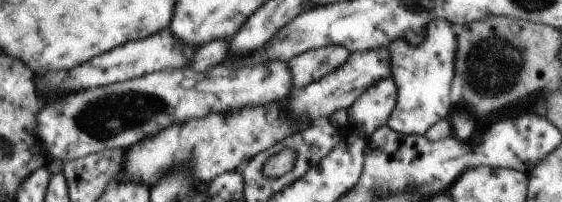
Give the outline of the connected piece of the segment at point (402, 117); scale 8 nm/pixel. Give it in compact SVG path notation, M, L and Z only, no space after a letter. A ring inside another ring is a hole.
M432 20L429 24L429 31L425 35L425 43L417 48L399 39L393 43L389 49L391 61L392 81L395 83L397 98L396 105L389 117L388 126L392 131L407 136L425 136L431 125L435 125L439 119L449 117L451 111L451 83L455 77L455 49L458 49L457 35L451 29L449 20Z

